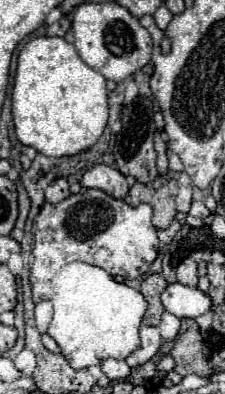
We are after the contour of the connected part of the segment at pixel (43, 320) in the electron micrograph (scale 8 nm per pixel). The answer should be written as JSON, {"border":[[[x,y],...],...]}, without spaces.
{"border":[[[50,301],[36,303],[36,327],[38,327],[38,331],[46,333],[50,321],[52,321],[52,303]]]}

